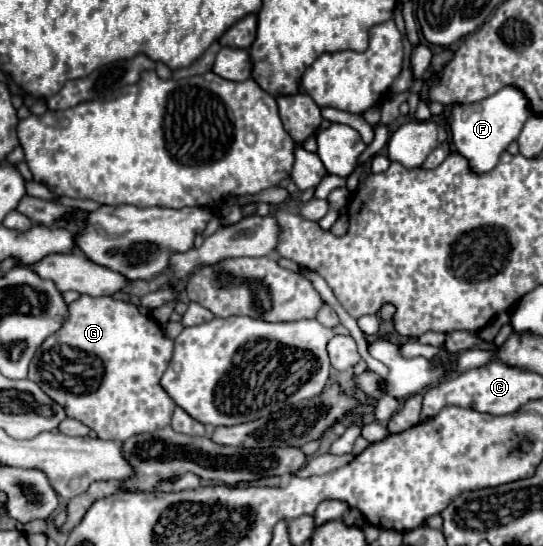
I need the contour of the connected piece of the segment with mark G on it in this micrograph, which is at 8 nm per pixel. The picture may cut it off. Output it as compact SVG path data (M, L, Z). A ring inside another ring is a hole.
M82 295L68 305L70 315L60 331L50 335L30 361L28 377L66 409L66 415L82 421L98 433L100 439L114 439L118 443L138 433L150 433L158 427L170 425L176 403L162 389L160 377L172 359L172 339L164 335L160 325L142 315L136 305L112 297Z

